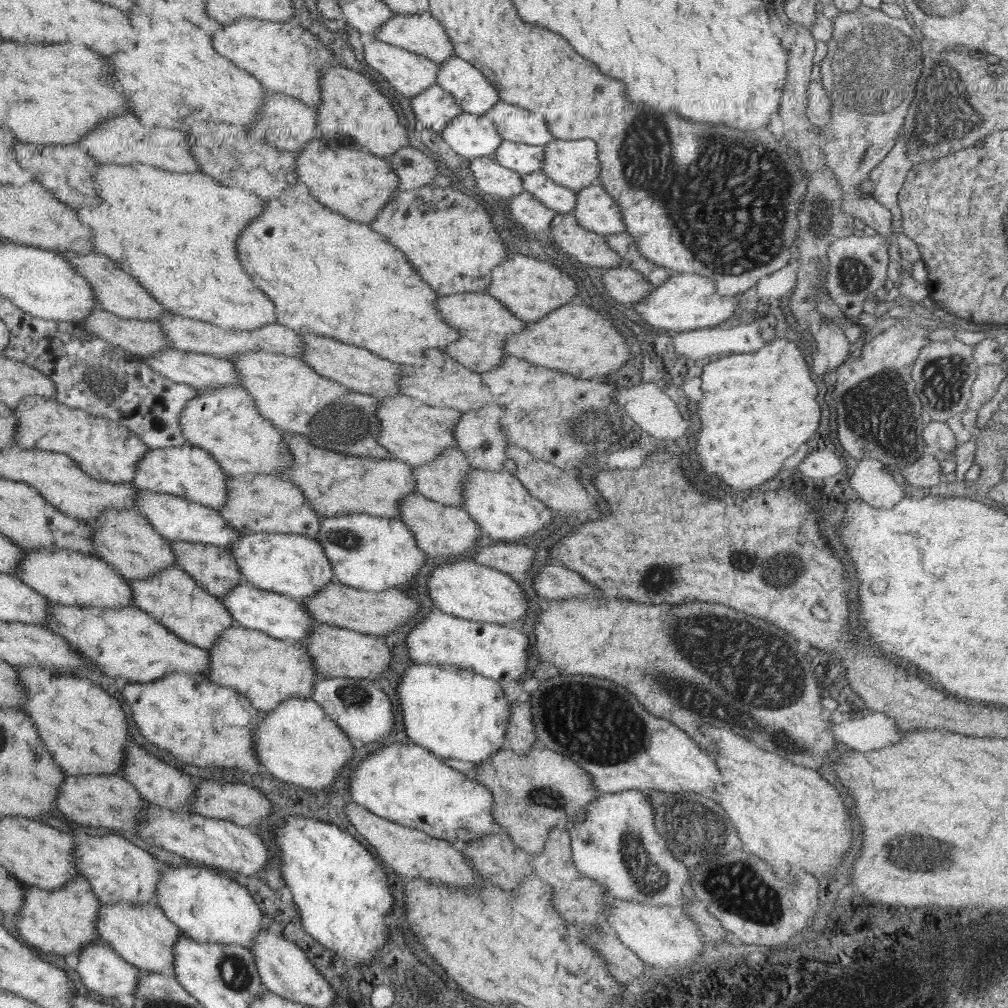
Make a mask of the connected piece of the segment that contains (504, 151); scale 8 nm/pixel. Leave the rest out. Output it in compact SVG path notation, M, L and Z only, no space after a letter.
M502 141L491 156L499 166L523 175L541 169L539 165L543 163L543 160L541 160L543 159L543 154L543 147Z

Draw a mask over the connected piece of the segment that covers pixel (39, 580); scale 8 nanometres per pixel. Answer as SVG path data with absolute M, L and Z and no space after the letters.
M44 548L25 550L24 558L18 565L18 572L13 576L38 591L51 603L63 606L96 606L105 609L132 606L132 592L127 580L101 559L80 552L66 549L51 551Z

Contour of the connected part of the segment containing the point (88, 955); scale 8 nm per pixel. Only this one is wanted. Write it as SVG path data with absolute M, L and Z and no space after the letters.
M101 941L91 942L75 952L75 956L78 958L76 972L79 978L83 980L86 988L100 999L110 1001L119 994L132 994L136 989L141 970L118 955L109 944L103 944Z

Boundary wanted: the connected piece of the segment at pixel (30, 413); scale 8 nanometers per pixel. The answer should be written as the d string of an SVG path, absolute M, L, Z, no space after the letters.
M26 396L22 398L17 408L13 408L12 411L15 419L18 420L16 425L17 436L14 437L17 446L23 449L31 448L66 454L92 479L99 481L110 483L132 482L134 475L137 473L138 462L142 460L142 456L149 449L142 439L137 438L135 433L132 433L127 427L120 425L118 422L91 416L87 411L65 406L53 398Z

